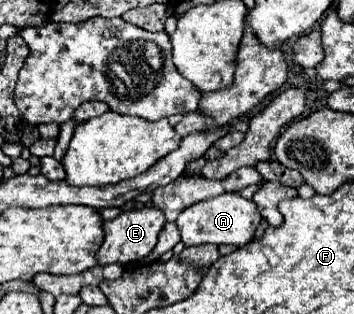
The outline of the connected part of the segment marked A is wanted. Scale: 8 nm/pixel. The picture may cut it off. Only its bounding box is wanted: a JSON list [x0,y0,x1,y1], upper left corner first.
[176,192,262,246]

